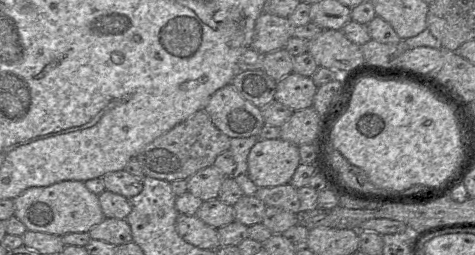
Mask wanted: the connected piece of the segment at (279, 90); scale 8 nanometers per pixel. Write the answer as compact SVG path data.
M290 73L277 82L275 100L293 111L313 107L317 86L311 77Z

